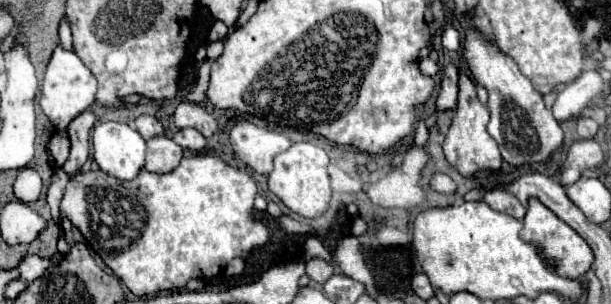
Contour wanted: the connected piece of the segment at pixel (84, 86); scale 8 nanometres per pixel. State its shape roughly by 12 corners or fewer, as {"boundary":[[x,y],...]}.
{"boundary":[[74,51],[50,57],[40,107],[66,129],[92,107],[96,77]]}

